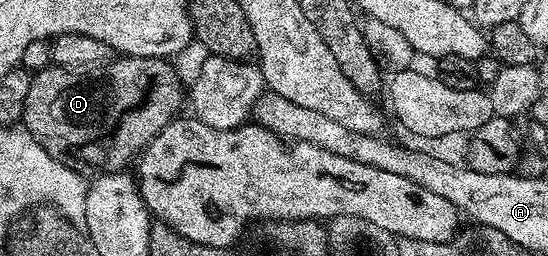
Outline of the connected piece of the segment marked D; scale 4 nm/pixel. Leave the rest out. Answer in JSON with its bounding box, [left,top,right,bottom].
[21,55,183,173]

